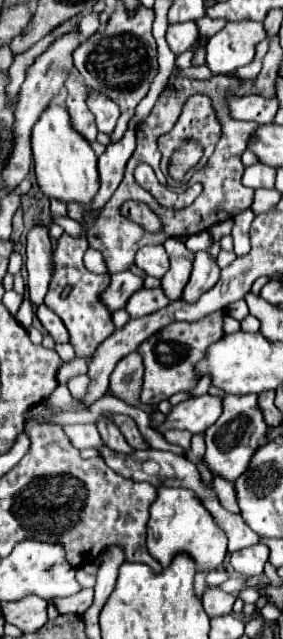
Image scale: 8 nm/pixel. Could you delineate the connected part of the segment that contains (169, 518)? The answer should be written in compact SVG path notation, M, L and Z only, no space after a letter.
M158 488L158 498L150 506L148 520L148 540L146 548L152 558L156 558L162 568L178 554L186 554L196 564L198 572L218 570L226 556L226 536L216 528L212 514L198 502L196 494L186 488Z

